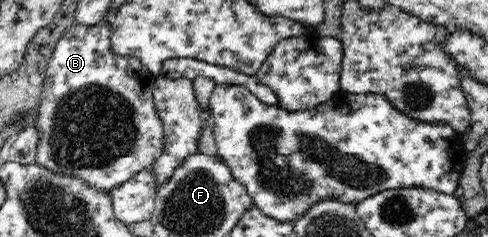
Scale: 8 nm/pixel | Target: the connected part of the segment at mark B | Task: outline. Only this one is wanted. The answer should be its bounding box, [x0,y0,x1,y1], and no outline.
[34,20,165,193]

